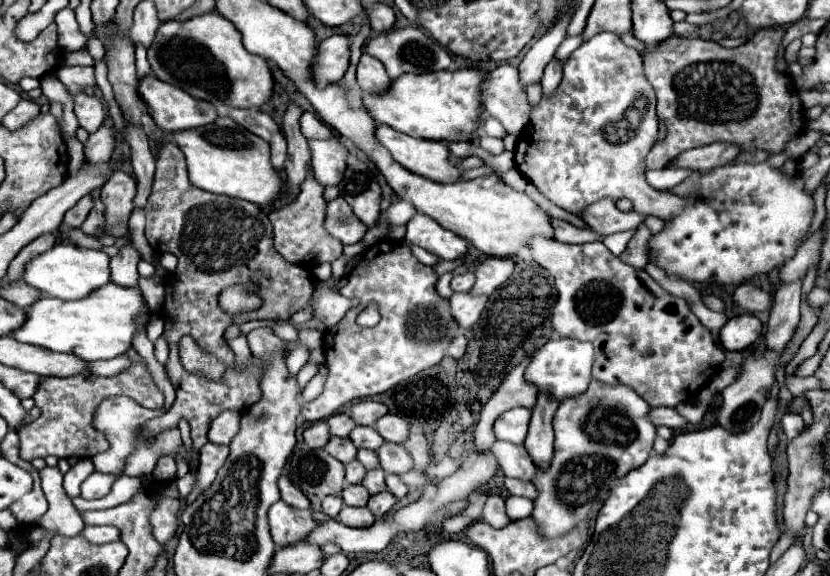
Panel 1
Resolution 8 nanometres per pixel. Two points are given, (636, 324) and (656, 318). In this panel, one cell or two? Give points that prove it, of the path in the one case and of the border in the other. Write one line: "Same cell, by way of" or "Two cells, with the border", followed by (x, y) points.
Same cell, by way of (650, 327)

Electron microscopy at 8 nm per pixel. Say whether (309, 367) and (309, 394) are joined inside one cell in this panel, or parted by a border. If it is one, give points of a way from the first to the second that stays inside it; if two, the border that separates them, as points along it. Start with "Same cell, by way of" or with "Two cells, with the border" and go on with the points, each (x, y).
Two cells, with the border (303, 389), (306, 387), (306, 384), (318, 373)

